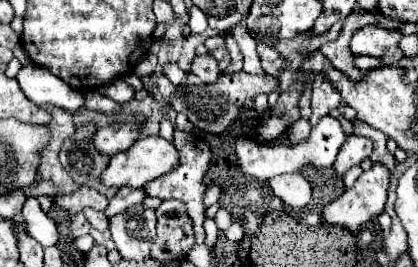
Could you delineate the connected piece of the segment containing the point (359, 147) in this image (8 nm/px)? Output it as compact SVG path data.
M349 136L347 142L343 142L343 146L339 148L339 154L337 154L337 160L333 164L335 172L339 176L343 176L349 168L361 164L363 158L367 158L373 150L373 142L371 138L365 138L365 136Z

